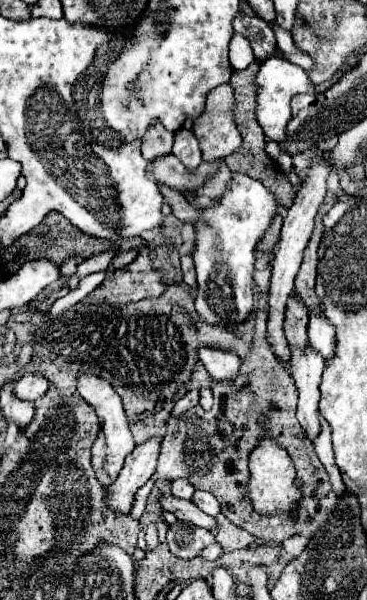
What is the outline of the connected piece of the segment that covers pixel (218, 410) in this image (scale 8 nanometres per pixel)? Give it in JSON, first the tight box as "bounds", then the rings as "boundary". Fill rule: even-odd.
{"bounds":[153,340,337,544],"boundary":[[[257,340],[251,356],[241,362],[237,378],[229,386],[215,384],[213,396],[215,402],[211,410],[195,406],[181,418],[169,418],[153,478],[165,482],[189,478],[197,490],[207,490],[219,500],[221,512],[235,526],[247,530],[255,538],[277,544],[295,534],[313,538],[313,534],[329,518],[329,512],[333,512],[337,496],[329,486],[329,476],[319,462],[313,444],[309,444],[301,432],[301,426],[297,424],[297,388],[289,368],[275,358],[267,340]],[[261,438],[277,440],[281,448],[289,450],[295,464],[301,500],[289,514],[277,512],[273,516],[261,516],[259,512],[253,512],[253,504],[249,504],[249,452],[261,442]]]}

